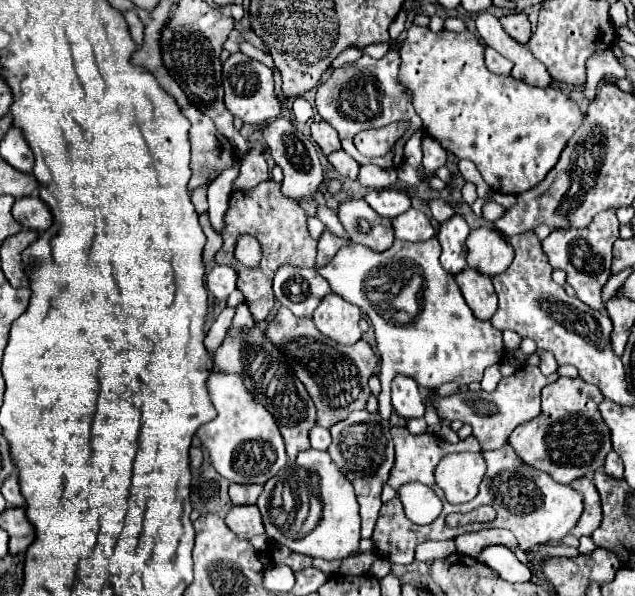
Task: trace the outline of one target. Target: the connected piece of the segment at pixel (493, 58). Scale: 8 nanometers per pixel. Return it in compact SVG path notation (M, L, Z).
M485 46L485 64L493 74L509 74L511 66L513 66L513 64L509 64L507 58L503 58L499 52L495 52L489 46Z

